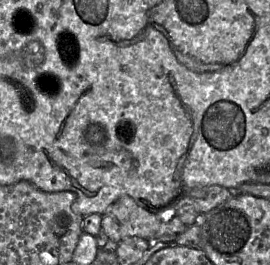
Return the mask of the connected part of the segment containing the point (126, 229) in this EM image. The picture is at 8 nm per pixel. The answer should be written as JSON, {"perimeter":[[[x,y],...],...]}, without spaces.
{"perimeter":[[[128,196],[123,198],[125,200],[112,204],[102,215],[101,230],[115,244],[132,236],[156,241],[156,234],[165,214],[146,209]]]}

